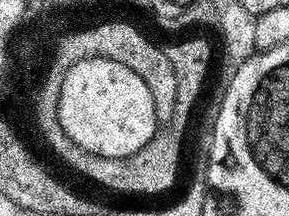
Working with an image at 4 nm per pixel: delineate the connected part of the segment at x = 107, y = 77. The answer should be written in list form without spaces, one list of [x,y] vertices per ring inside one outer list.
[[[85,58],[69,67],[59,93],[59,121],[75,145],[102,157],[127,156],[135,137],[142,138],[146,129],[157,125],[153,95],[145,81],[129,67],[105,58]]]

